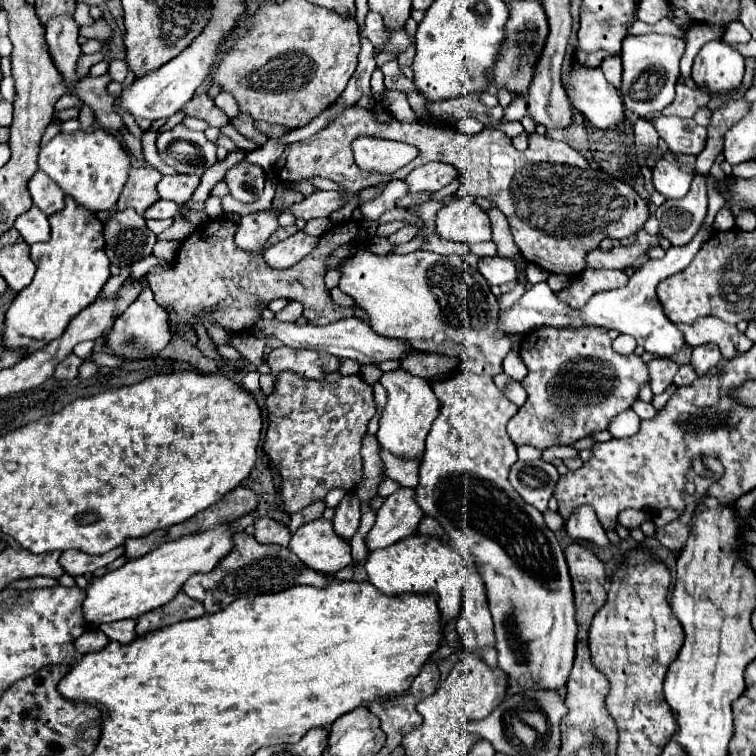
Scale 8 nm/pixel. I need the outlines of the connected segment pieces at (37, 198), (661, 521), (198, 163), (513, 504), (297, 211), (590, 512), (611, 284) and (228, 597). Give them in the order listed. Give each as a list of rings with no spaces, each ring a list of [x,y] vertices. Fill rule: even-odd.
[[[42,172],[34,174],[28,188],[34,204],[46,216],[52,216],[64,208],[64,192],[60,192],[60,186],[54,180],[48,180],[48,176],[44,176]]]
[[[664,508],[664,510],[660,510],[660,512],[654,516],[654,524],[656,524],[656,526],[664,526],[664,524],[668,524],[668,522],[672,522],[672,520],[678,520],[678,518],[680,518],[680,512],[678,512],[678,510]]]
[[[184,124],[162,132],[156,146],[160,158],[180,174],[202,176],[216,164],[216,144],[212,144],[204,132],[194,132]]]
[[[460,370],[458,378],[432,384],[440,402],[440,414],[426,438],[416,502],[426,516],[436,518],[458,550],[474,556],[486,586],[488,606],[494,620],[498,668],[508,676],[508,692],[514,688],[562,690],[572,670],[576,646],[576,606],[564,550],[552,530],[546,528],[542,512],[532,508],[508,482],[510,466],[518,460],[516,446],[506,434],[508,420],[518,406],[512,404],[490,376]]]
[[[314,192],[310,196],[306,196],[302,202],[298,204],[292,204],[284,210],[276,210],[274,206],[270,206],[268,210],[270,212],[276,212],[276,214],[282,214],[282,212],[290,212],[294,214],[296,218],[304,218],[304,220],[310,220],[310,218],[324,218],[324,216],[330,216],[334,210],[342,208],[344,206],[344,198],[342,194],[338,192]]]
[[[580,506],[572,512],[572,516],[566,520],[566,530],[574,540],[590,540],[598,546],[608,546],[606,532],[602,524],[596,518],[596,512],[592,506]]]
[[[584,270],[578,278],[574,278],[574,282],[568,288],[556,292],[556,296],[570,308],[578,310],[594,294],[612,290],[612,288],[622,288],[626,282],[628,282],[628,276],[622,270],[600,270],[600,272]]]
[[[238,532],[234,536],[234,544],[236,548],[212,572],[190,576],[190,580],[186,580],[182,588],[184,594],[198,600],[208,614],[220,612],[222,608],[226,608],[228,604],[232,604],[236,598],[242,598],[242,596],[282,592],[296,584],[308,584],[308,586],[322,588],[330,580],[328,576],[320,572],[312,572],[310,568],[304,568],[304,564],[300,564],[296,554],[292,554],[288,548],[260,544],[254,540],[254,536],[248,536],[246,532]]]

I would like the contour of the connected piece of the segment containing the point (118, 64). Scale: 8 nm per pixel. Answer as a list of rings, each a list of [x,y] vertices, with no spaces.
[[[112,60],[108,74],[110,74],[116,82],[124,82],[124,78],[126,78],[126,74],[128,74],[126,62],[124,62],[124,60]]]

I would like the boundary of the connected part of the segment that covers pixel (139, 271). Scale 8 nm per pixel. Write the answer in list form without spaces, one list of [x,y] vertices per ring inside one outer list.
[[[153,255],[141,259],[130,266],[131,278],[135,280],[140,280],[144,278],[148,271],[154,266],[162,266],[164,268],[169,268],[171,266],[170,262],[160,260]]]

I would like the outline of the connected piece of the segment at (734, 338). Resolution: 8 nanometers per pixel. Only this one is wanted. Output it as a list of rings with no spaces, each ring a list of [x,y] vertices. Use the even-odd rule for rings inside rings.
[[[712,316],[700,318],[694,324],[678,324],[678,328],[682,330],[688,346],[694,348],[706,342],[714,342],[720,346],[720,352],[726,360],[732,360],[734,356],[744,354],[748,348],[752,348],[752,342],[736,326],[724,324]]]

